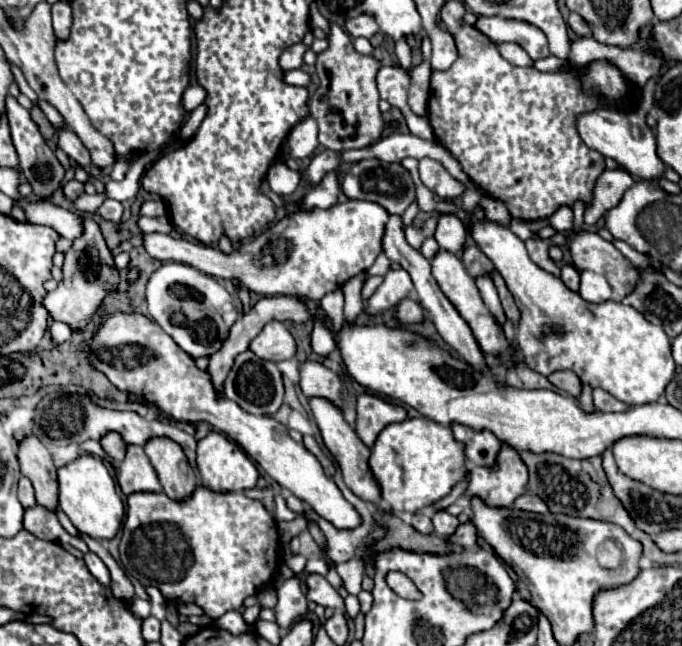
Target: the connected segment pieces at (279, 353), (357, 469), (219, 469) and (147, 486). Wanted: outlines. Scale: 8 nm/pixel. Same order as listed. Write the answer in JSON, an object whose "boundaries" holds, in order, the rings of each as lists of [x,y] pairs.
{"boundaries":[[[[273,320],[273,322],[265,324],[265,328],[259,332],[259,336],[255,340],[251,340],[249,350],[255,352],[263,360],[281,362],[281,360],[293,358],[297,346],[295,346],[293,336],[285,328],[285,324]]],[[[309,398],[309,406],[313,410],[313,416],[315,416],[315,422],[321,430],[321,436],[323,436],[323,442],[327,446],[327,450],[333,454],[333,458],[337,460],[341,472],[343,472],[343,478],[345,478],[345,484],[363,500],[371,500],[371,502],[377,502],[381,498],[379,494],[379,486],[369,470],[369,446],[365,446],[361,442],[361,438],[355,434],[355,430],[345,422],[343,414],[341,414],[341,408],[337,408],[333,402],[327,402],[327,398]]],[[[209,432],[203,440],[197,442],[197,470],[201,478],[201,486],[213,490],[213,492],[243,492],[251,490],[257,484],[259,472],[253,460],[237,446],[231,442],[225,434],[219,432]]],[[[127,446],[127,456],[117,472],[117,482],[123,494],[133,492],[161,492],[159,478],[143,450],[143,446]]]]}

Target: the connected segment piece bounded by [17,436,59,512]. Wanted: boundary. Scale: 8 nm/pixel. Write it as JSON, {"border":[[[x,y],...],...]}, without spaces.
{"border":[[[27,436],[19,444],[19,464],[21,474],[31,480],[35,488],[37,504],[55,512],[59,508],[57,502],[57,468],[51,462],[51,456],[43,442],[37,436]]]}

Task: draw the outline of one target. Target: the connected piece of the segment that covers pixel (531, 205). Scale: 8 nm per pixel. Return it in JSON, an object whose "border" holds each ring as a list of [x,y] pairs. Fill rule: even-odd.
{"border":[[[447,2],[441,8],[441,20],[455,36],[459,58],[445,70],[431,74],[431,98],[429,98],[429,122],[435,138],[461,162],[469,178],[483,188],[489,196],[507,204],[511,216],[519,220],[537,220],[551,216],[561,204],[573,204],[575,200],[591,202],[591,190],[597,176],[605,170],[605,162],[599,162],[597,152],[589,150],[575,130],[575,116],[599,108],[599,98],[585,96],[577,74],[583,72],[569,68],[563,72],[539,72],[533,66],[513,66],[501,58],[497,46],[481,34],[475,26],[463,24],[465,6],[461,2]]]}

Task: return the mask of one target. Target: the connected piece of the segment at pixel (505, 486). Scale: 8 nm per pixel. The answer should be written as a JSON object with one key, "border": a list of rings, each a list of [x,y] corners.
{"border":[[[503,442],[495,456],[495,466],[471,468],[471,480],[465,496],[479,496],[489,506],[511,508],[515,498],[527,492],[527,478],[529,470],[519,452]]]}

